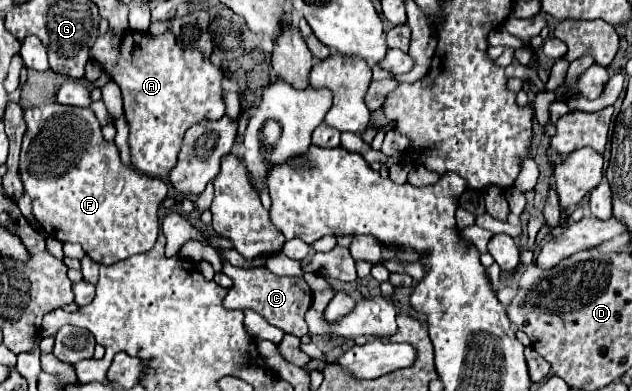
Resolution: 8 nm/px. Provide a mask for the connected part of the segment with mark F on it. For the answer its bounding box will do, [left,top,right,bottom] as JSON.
[20,102,168,266]

